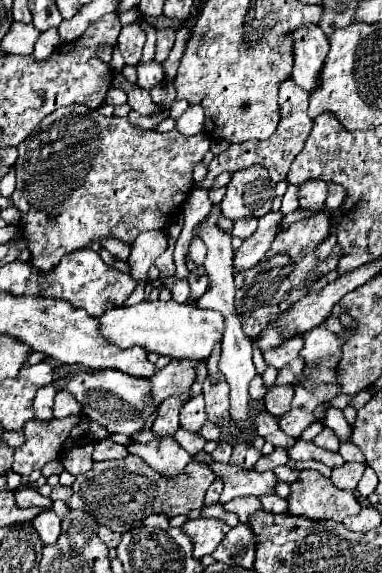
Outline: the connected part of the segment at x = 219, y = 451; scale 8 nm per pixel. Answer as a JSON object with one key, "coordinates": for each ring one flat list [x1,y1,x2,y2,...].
{"coordinates":[[221,441,221,443,219,443,219,447,217,447,217,449,211,453,211,457,213,457,215,461,219,461,219,463,229,463,231,451,233,451,231,443,227,443,227,441]]}

